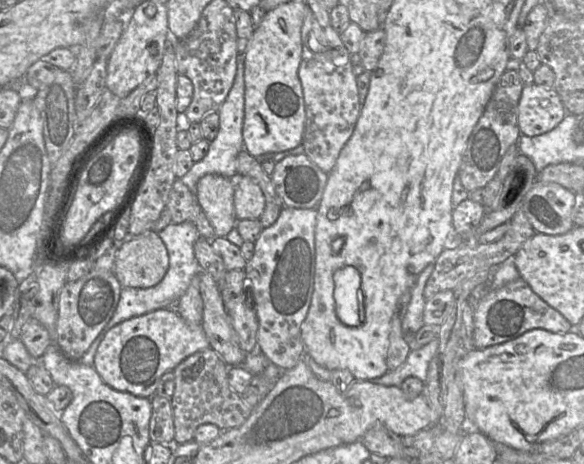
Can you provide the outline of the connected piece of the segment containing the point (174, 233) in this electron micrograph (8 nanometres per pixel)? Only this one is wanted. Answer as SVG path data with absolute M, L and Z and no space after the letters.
M186 221L179 224L171 223L158 232L158 236L164 242L169 256L169 268L165 276L153 287L122 287L120 299L112 318L101 330L89 349L79 359L80 363L93 366L94 356L100 342L104 338L105 334L117 324L133 317L175 305L180 297L186 292L193 278L198 274L198 272L203 271L194 253L194 244L200 238L200 234L192 222Z

